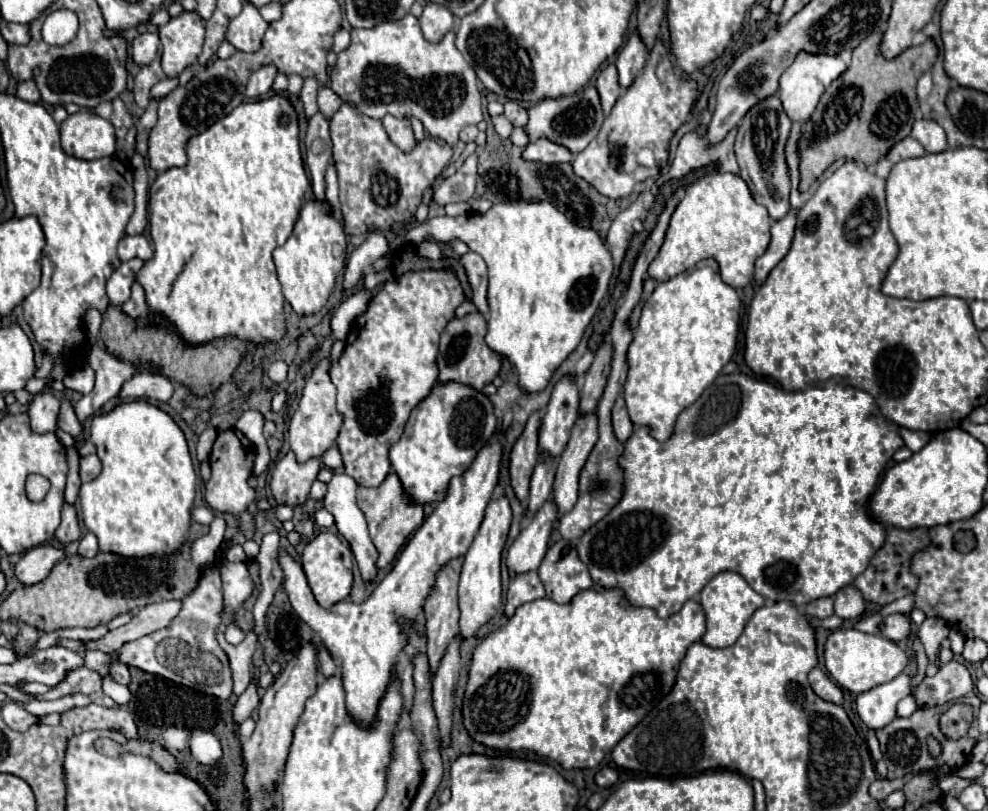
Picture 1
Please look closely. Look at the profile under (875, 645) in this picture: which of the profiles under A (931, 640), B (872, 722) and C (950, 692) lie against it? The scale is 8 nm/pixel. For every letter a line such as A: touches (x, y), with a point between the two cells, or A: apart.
A: apart
B: touches (879, 684)
C: apart

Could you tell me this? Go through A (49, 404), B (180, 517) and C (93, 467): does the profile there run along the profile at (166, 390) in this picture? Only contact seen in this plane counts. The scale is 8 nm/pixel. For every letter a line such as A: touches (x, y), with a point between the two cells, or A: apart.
A: apart
B: touches (143, 399)
C: apart

